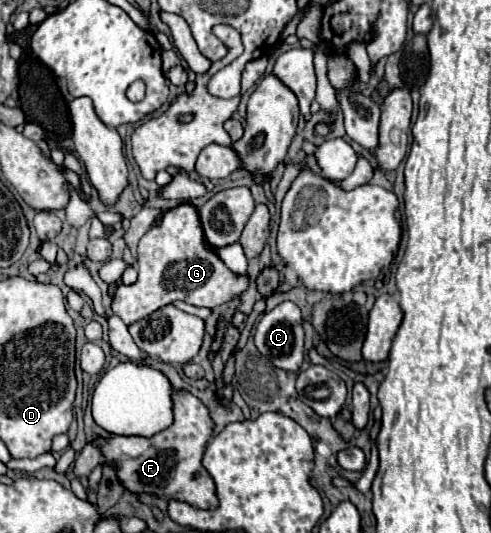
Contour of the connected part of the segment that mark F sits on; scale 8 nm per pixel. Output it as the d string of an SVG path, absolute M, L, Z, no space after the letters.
M173 392L175 422L155 438L119 438L111 436L99 450L117 466L119 480L131 492L149 492L163 498L185 500L195 508L215 508L215 486L211 476L201 466L201 456L207 440L211 438L211 418L207 408L189 392Z

